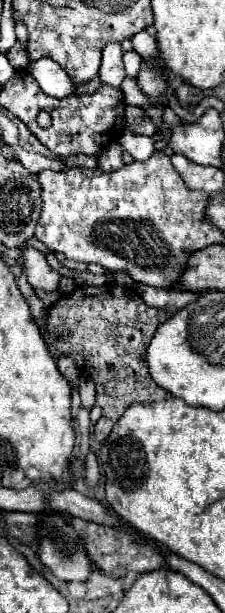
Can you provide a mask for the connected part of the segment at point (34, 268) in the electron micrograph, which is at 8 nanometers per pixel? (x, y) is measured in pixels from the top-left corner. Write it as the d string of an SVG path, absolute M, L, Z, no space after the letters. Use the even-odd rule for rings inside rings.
M26 248L24 260L26 260L26 276L34 290L46 290L46 292L58 290L60 274L48 266L42 252L38 252L36 248Z

